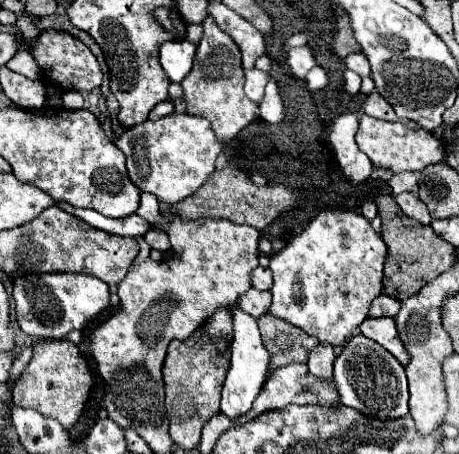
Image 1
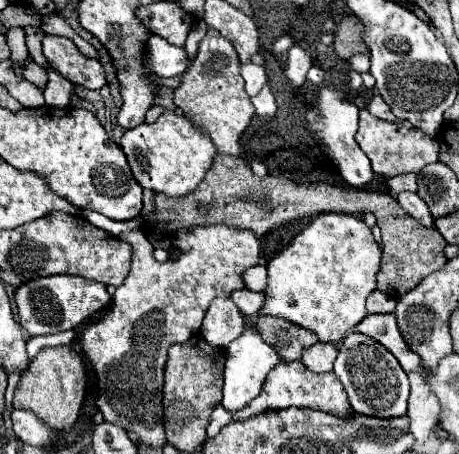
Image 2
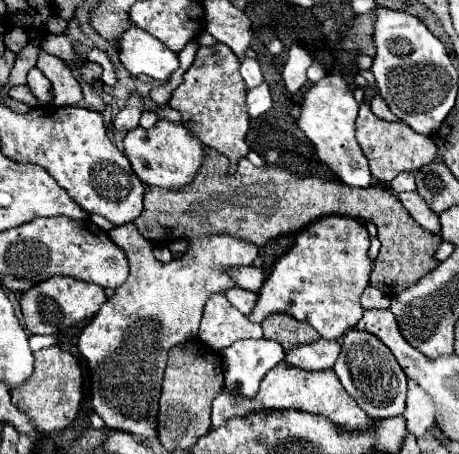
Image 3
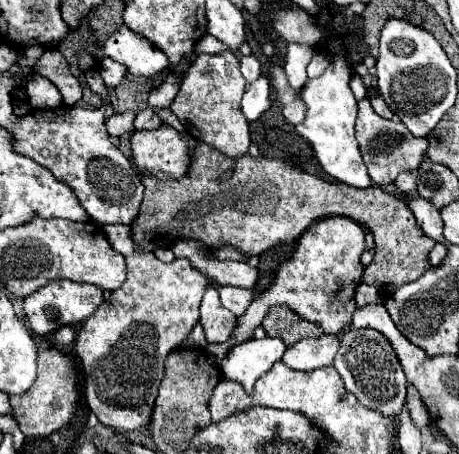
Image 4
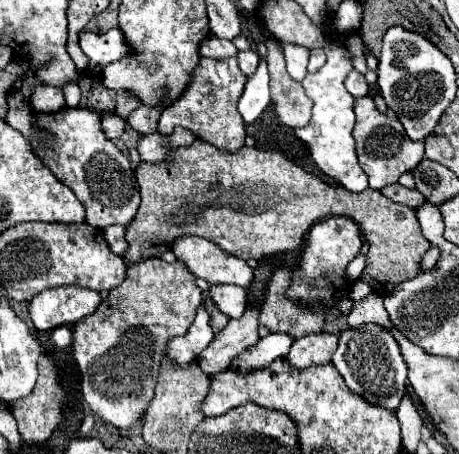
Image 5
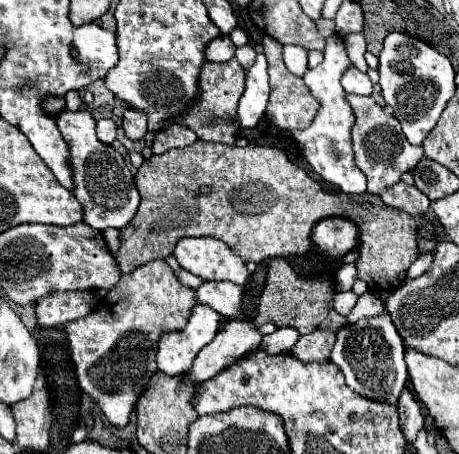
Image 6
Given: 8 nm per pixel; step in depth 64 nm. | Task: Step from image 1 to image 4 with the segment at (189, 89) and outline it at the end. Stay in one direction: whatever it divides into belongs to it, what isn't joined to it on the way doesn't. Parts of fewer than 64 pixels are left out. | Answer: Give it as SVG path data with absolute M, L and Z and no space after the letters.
M234 52L222 54L198 54L184 74L180 90L170 106L176 118L184 124L186 132L200 142L206 142L222 154L236 158L248 152L250 130L244 114L240 112L240 100L246 90L246 80L238 70L238 56Z

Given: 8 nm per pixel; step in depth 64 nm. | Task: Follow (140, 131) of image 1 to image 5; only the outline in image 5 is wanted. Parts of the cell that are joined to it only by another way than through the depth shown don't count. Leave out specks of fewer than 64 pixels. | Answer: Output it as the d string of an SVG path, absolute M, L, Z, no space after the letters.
M158 132L154 134L146 134L140 144L138 144L138 152L140 152L140 158L144 162L162 162L162 160L168 160L170 158L170 150L164 146L166 138Z

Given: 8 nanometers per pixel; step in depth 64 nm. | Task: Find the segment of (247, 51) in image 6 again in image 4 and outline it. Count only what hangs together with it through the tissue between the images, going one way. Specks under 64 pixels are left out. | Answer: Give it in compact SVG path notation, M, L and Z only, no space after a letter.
M242 56L240 58L240 72L244 74L246 82L254 82L260 76L260 62L256 56Z

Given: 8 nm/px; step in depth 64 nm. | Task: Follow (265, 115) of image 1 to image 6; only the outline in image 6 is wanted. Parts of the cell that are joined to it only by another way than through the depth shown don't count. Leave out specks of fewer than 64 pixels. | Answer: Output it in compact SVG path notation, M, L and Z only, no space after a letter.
M258 54L252 68L246 70L246 90L240 98L236 120L240 128L254 128L265 115L268 104L268 72L266 56Z

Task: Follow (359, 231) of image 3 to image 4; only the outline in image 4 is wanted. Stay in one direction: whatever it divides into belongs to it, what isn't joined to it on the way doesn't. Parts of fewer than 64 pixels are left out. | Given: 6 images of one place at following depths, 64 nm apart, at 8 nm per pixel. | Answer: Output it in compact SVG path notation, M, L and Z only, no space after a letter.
M328 216L328 218L322 218L316 224L312 224L300 236L294 256L280 266L272 286L266 292L262 292L248 306L244 316L238 318L232 338L224 344L206 346L208 362L214 366L220 366L224 356L236 344L252 338L252 330L256 330L260 326L260 322L266 316L266 312L270 310L270 306L276 306L276 304L290 306L304 320L310 320L310 322L322 326L322 330L326 334L340 334L346 326L350 326L352 312L356 310L354 292L356 292L356 286L360 284L362 272L364 272L364 268L360 264L362 252L364 252L364 228L358 222L344 218L344 216L342 218Z

